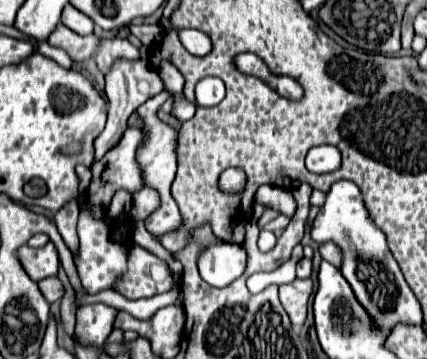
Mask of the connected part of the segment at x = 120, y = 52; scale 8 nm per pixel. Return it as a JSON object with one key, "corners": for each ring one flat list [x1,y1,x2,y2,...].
{"corners":[[59,24,55,28,55,32,49,36,47,42,51,46,55,46,55,48,63,48,71,56,71,60,75,60,75,62,95,58,97,68,103,74,107,74,107,70,111,68,113,60,117,60,117,58,128,60,140,58,139,49,131,44,129,40,99,38,95,34,79,36,79,34,75,34,73,30,69,30,63,24]]}

